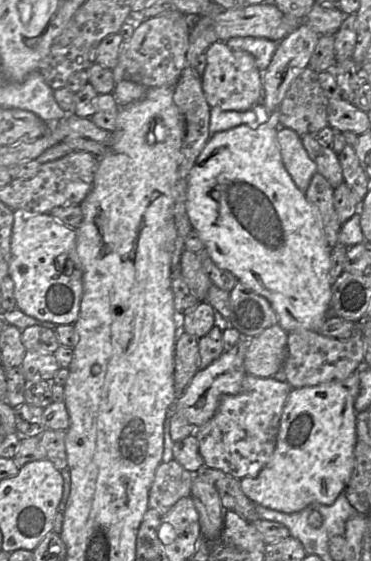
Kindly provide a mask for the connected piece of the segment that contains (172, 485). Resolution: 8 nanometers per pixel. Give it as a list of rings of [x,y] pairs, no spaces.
[[[175,459],[158,466],[149,492],[149,508],[164,516],[181,498],[191,495],[193,474]]]

